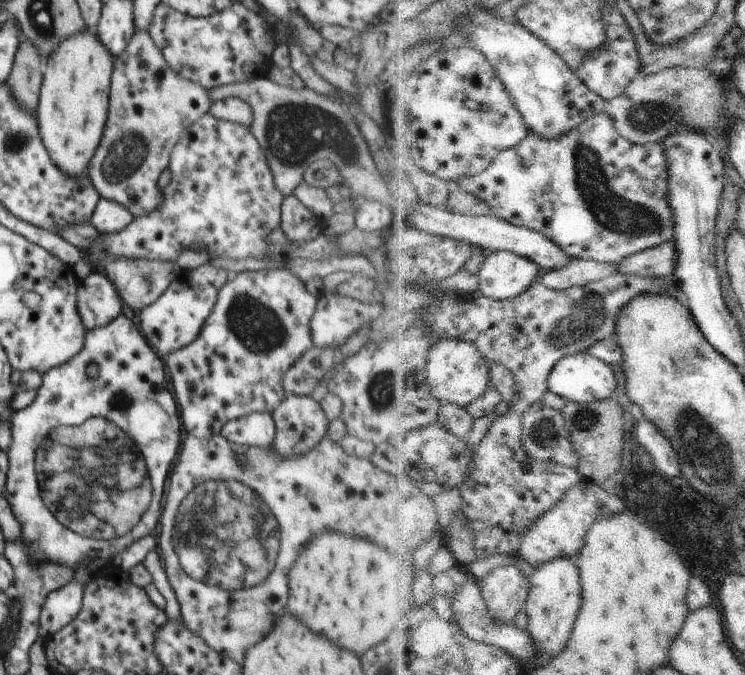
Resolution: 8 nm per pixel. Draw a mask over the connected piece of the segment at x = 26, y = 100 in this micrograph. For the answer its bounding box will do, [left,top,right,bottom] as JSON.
[7,34,42,114]

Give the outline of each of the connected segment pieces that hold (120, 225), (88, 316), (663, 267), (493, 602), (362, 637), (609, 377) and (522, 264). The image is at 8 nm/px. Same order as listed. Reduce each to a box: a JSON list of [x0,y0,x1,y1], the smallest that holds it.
[[89,198,133,235],[77,270,122,331],[618,240,678,277],[481,566,531,625],[288,531,416,654],[549,351,618,404],[477,251,540,301]]

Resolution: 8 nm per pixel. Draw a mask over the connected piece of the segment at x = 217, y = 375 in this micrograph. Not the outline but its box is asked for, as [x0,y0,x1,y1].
[168,267,317,438]

